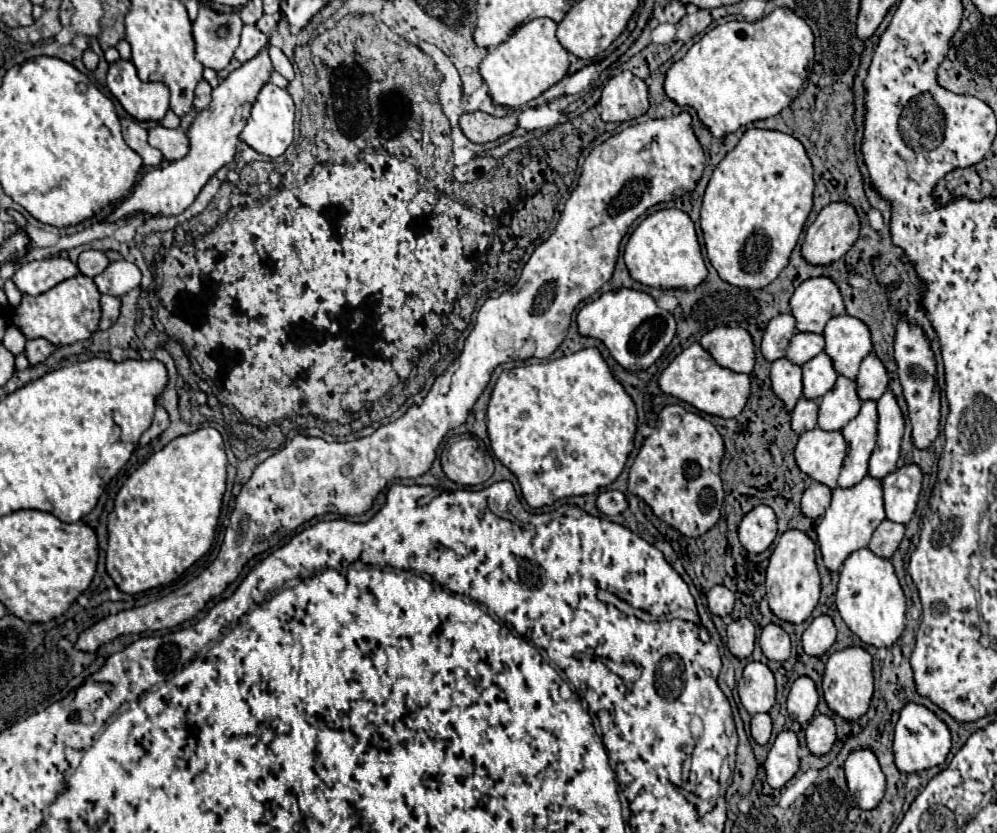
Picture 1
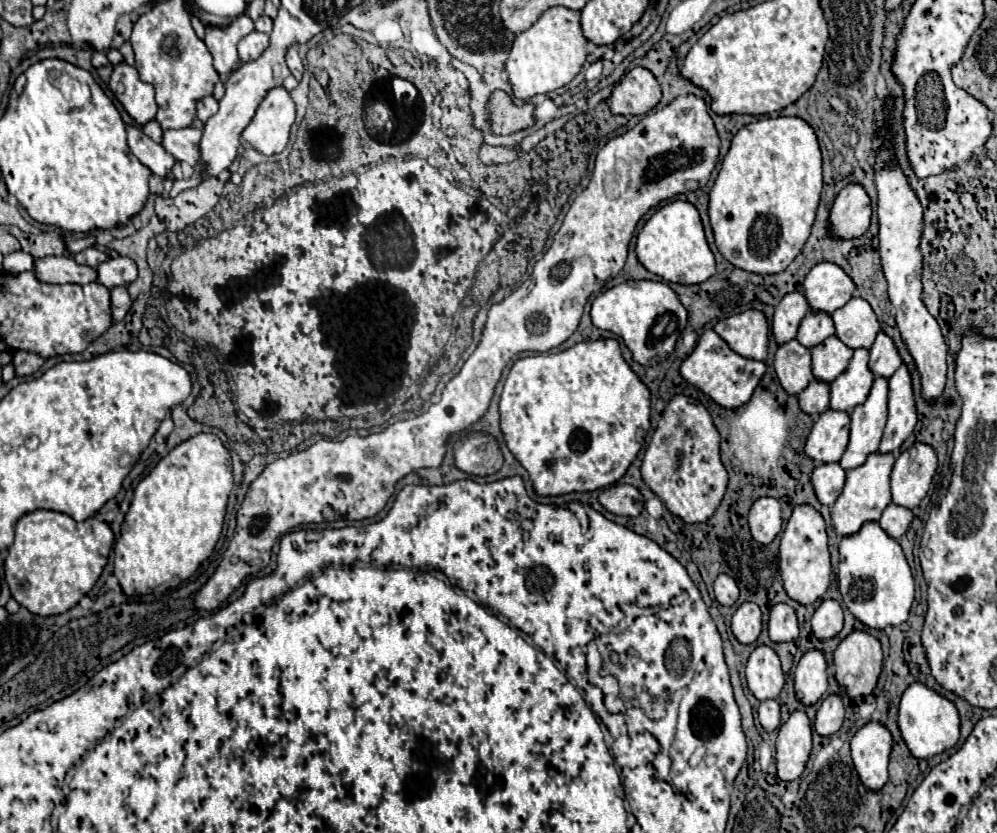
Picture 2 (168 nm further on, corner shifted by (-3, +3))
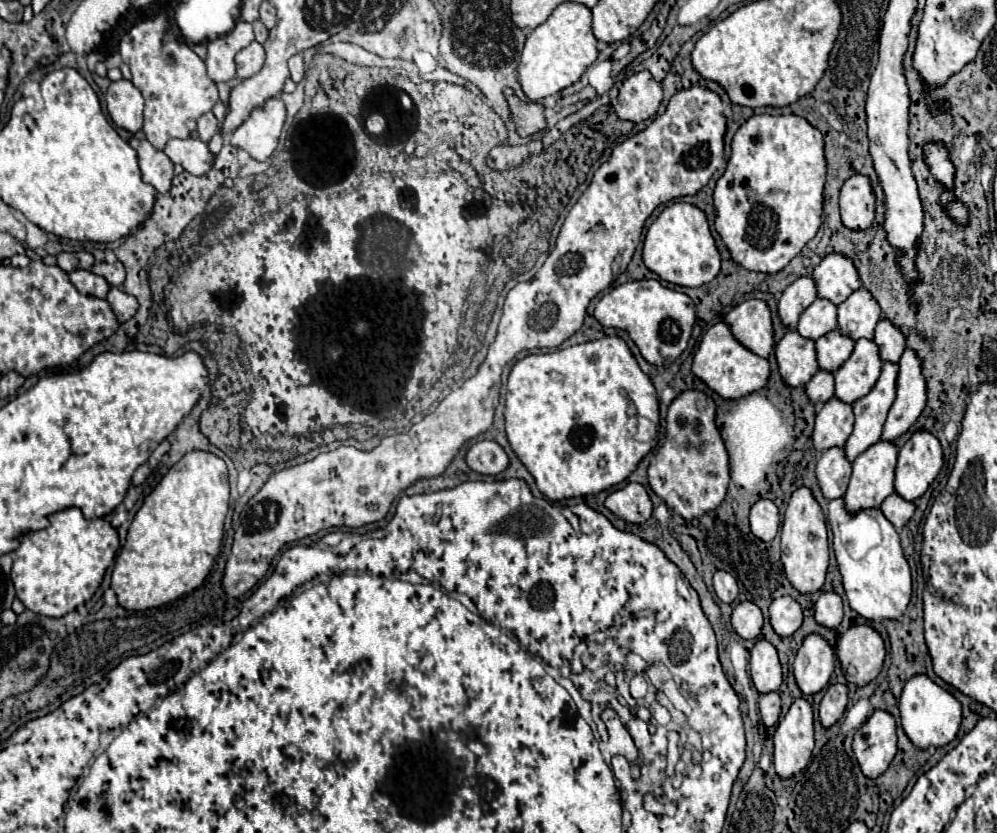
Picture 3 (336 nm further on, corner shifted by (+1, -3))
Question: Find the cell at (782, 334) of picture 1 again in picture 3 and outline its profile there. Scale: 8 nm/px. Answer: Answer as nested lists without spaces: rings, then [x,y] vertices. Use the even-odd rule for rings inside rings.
[[[810,276],[798,278],[792,286],[788,286],[778,302],[778,316],[784,324],[784,328],[794,330],[800,314],[818,298],[814,280]]]

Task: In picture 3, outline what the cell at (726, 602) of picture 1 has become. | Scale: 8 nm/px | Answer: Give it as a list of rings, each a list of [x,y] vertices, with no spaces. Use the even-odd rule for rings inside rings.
[[[718,570],[714,574],[714,590],[716,590],[716,596],[726,604],[734,602],[738,596],[738,584],[736,584],[734,576],[724,570]]]

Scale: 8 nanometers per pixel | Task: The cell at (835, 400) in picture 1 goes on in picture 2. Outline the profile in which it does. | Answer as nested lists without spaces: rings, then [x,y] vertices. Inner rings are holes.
[[[856,348],[848,368],[830,384],[830,408],[850,412],[854,406],[862,404],[872,388],[874,374],[868,368],[870,352],[866,348]]]

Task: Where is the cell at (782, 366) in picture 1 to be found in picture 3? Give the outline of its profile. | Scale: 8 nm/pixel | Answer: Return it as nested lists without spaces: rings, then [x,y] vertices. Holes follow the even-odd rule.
[[[788,330],[776,344],[776,362],[782,380],[792,388],[802,388],[816,374],[814,342],[802,338],[796,330]]]

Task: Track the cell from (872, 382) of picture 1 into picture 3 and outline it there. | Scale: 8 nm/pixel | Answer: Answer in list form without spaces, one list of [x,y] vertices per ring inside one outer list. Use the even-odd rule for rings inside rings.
[[[880,320],[876,326],[876,334],[874,334],[874,342],[880,350],[880,358],[882,362],[898,362],[902,352],[904,352],[904,336],[898,328],[894,328],[888,320]]]

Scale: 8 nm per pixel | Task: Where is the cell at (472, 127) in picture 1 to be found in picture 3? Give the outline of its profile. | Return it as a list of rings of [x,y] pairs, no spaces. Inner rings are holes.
[[[504,88],[504,96],[510,106],[510,116],[512,116],[512,122],[516,124],[516,132],[520,138],[528,138],[546,128],[542,104],[522,102],[510,88]]]

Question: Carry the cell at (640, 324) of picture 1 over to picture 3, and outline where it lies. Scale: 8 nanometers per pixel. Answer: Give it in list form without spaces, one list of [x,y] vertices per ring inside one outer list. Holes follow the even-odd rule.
[[[638,280],[620,284],[604,294],[594,308],[594,318],[604,328],[626,330],[648,364],[664,366],[674,362],[686,350],[696,310],[686,294],[662,286],[658,280]]]

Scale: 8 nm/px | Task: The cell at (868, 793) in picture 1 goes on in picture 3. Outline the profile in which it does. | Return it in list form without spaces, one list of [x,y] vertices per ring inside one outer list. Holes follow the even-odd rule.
[[[876,710],[866,720],[866,724],[856,730],[852,750],[866,778],[878,778],[880,774],[884,774],[896,754],[894,718],[884,710]]]

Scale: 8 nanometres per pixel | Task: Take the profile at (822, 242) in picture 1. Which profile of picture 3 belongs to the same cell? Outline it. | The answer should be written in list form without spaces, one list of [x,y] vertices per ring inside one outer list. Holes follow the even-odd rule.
[[[850,176],[840,190],[840,216],[848,230],[866,230],[874,222],[874,194],[866,176]]]

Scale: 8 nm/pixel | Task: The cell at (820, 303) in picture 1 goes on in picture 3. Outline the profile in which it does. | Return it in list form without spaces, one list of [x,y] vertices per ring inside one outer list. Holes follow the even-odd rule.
[[[828,254],[812,272],[816,282],[818,298],[830,300],[832,304],[844,302],[854,290],[860,288],[858,272],[854,264],[842,254]]]

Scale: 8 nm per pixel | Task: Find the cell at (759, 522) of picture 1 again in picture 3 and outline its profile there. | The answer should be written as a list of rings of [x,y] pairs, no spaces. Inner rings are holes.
[[[758,500],[750,510],[750,530],[762,542],[774,540],[780,528],[780,512],[772,500]]]

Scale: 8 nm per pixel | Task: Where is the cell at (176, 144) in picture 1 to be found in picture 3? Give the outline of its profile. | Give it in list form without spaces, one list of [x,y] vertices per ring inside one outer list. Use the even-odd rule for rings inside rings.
[[[172,138],[168,140],[164,154],[174,162],[180,164],[186,172],[194,176],[204,176],[212,168],[214,156],[210,154],[208,146],[198,138]]]

